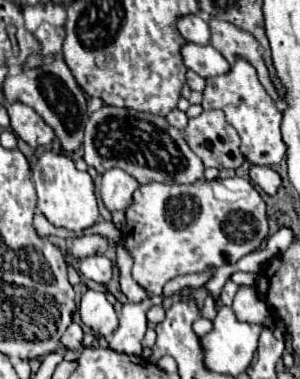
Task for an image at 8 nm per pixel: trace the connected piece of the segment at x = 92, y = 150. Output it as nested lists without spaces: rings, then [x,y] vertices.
[[[103,106],[93,112],[85,126],[85,162],[99,174],[109,168],[121,168],[131,174],[139,184],[149,182],[175,182],[193,184],[203,178],[203,162],[187,146],[179,128],[169,126],[163,116],[145,114],[129,108]]]

